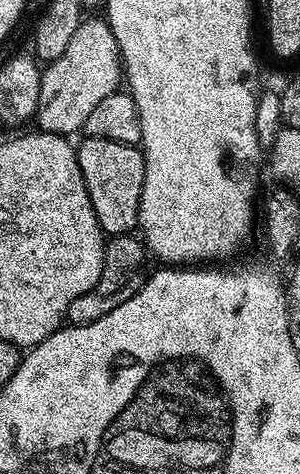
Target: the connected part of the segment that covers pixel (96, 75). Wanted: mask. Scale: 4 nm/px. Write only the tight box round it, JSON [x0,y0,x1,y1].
[37,16,123,135]

